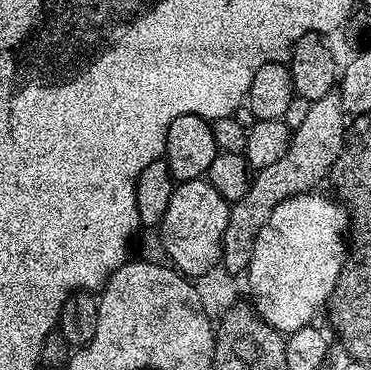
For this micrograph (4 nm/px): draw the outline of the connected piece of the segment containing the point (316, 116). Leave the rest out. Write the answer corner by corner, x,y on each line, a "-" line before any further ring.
337,90
311,102
303,122
290,135
286,153
274,165
258,169
250,179
243,198
230,205
227,230
224,231
222,244
222,248
227,252
229,266
245,264
250,250
254,249
259,230
266,225
271,211
279,202
314,191
318,187
317,184
332,173
332,168
347,143
348,129
347,113
342,104
342,96

